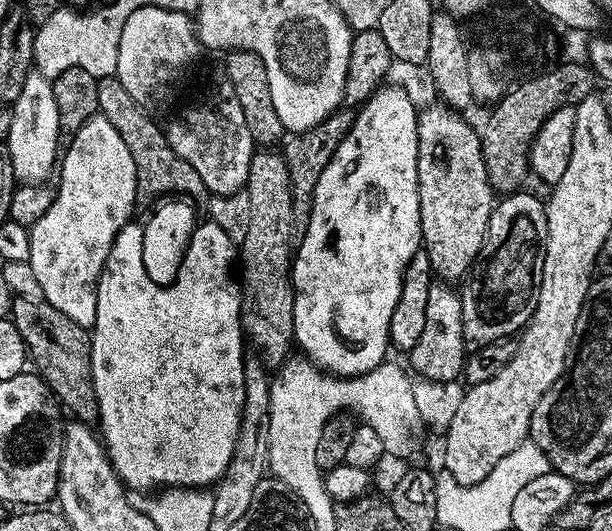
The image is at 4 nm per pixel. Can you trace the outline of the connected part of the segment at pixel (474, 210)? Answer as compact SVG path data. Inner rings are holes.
M435 101L419 112L418 133L418 201L420 202L420 241L430 257L433 276L444 281L463 280L471 271L484 244L486 229L494 206L494 192L482 157L481 132L464 120L465 116L443 101Z

